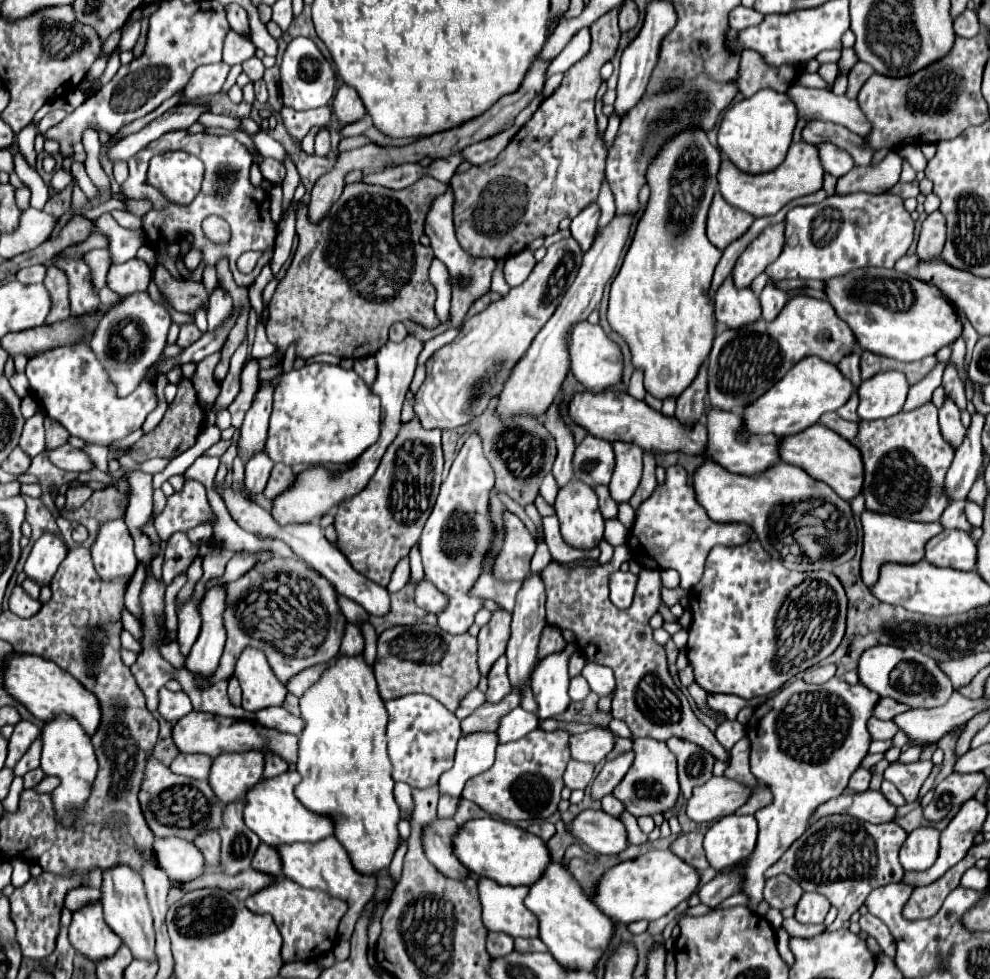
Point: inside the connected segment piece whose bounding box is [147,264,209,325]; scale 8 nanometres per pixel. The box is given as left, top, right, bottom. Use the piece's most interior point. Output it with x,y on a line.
187,296

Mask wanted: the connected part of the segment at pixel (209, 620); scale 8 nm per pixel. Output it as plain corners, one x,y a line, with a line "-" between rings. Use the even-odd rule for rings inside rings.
223,584
211,588
201,602
201,618
203,618
201,634
185,662
185,666
193,670
201,686
209,686
207,678
211,676
211,670
217,668
225,646
225,632
223,632
225,594
221,588

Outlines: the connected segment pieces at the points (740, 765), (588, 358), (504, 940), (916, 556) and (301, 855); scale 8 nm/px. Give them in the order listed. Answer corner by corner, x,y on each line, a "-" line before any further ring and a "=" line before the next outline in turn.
741,738
731,750
731,766
727,770
733,780
749,780
749,784
757,784
757,778
749,770
749,738
=
589,322
573,324
567,332
567,350
571,360
571,372
587,390
603,392
621,382
621,368
623,368
621,350
615,342
611,342
603,334
599,324
589,324
=
487,932
487,952
491,958
499,958
513,950
513,938
503,932
=
871,510
861,512
861,526
863,526
863,556
861,556
861,580
871,586
875,576
879,576
879,566
883,562
899,562
899,564
913,564
923,560
925,544
929,538
939,534
943,526
939,522
933,524
919,524
911,520
903,520
891,514
879,514
=
327,836
315,844
281,844
275,846
279,858
281,858
281,866
283,866
283,874
301,884
303,888
319,888
319,890
327,890
331,896
343,898
349,904
347,914
343,916
343,922
339,924
339,934
343,940
349,940
353,934
353,926
363,910
363,906
371,900
371,894
375,890
375,876
367,878
363,874
357,874
349,862
347,852
343,850
343,846
339,846
339,840
335,836

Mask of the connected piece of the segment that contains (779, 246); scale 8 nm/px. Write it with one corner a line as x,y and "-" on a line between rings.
785,222
767,226
737,258
733,268
733,280
735,286
745,288
753,282
755,276
759,276
783,250
785,242

